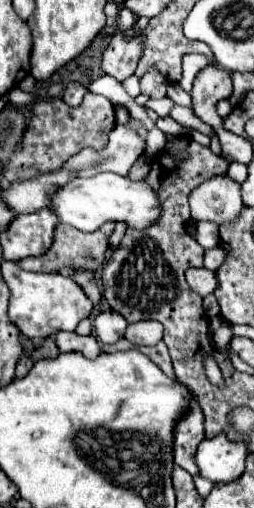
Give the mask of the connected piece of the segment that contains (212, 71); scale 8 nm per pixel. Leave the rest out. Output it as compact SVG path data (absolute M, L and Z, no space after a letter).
M208 64L196 74L192 88L194 112L202 122L210 124L216 130L220 142L230 142L230 132L226 132L222 126L222 118L216 112L216 102L228 98L230 94L232 94L230 72L222 70L220 66Z

